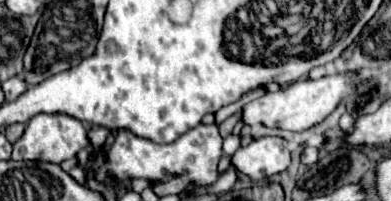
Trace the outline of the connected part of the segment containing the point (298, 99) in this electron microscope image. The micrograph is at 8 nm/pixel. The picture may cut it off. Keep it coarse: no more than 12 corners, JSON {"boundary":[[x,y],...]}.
{"boundary":[[345,76],[295,82],[241,108],[247,126],[301,132],[351,94]]}

